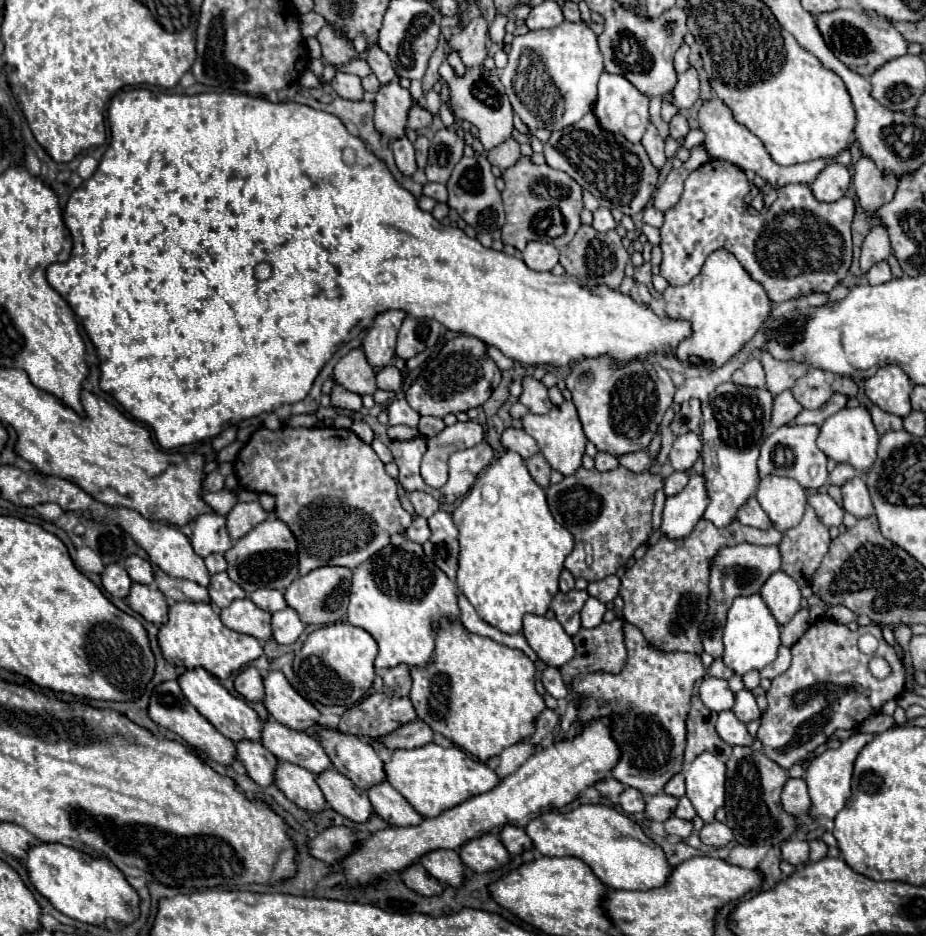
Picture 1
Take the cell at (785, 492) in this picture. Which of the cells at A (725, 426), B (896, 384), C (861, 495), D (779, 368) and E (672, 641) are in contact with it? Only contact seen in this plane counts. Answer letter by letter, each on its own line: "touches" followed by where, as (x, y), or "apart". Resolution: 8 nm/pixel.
A: touches (757, 486)
B: apart
C: apart
D: apart
E: touches (777, 530)

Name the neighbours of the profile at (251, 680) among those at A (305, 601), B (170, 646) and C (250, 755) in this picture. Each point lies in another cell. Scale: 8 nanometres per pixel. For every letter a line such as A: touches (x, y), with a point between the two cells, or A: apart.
A: apart
B: touches (241, 668)
C: apart

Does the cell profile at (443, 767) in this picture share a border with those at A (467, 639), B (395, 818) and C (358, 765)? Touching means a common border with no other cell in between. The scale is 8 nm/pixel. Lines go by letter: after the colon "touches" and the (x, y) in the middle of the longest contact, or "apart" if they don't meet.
A: touches (469, 754)
B: touches (404, 798)
C: touches (383, 769)

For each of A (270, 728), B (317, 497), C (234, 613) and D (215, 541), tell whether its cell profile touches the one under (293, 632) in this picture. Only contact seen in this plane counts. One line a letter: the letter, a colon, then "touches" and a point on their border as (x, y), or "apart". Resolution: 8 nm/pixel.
A: apart
B: apart
C: touches (271, 626)
D: apart

